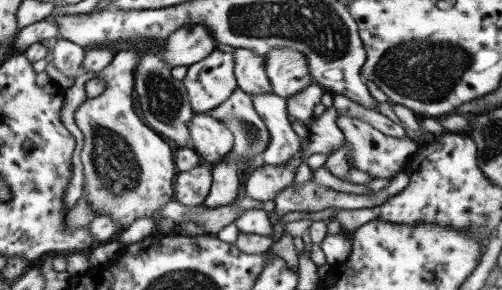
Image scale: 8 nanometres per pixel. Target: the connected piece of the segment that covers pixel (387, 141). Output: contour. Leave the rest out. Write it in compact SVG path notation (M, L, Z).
M348 113L339 115L336 123L342 130L347 144L349 144L349 153L354 167L363 172L368 172L375 178L390 179L400 170L406 169L409 159L421 147L420 143L411 141L407 136L403 138L387 136L365 121L349 116Z

